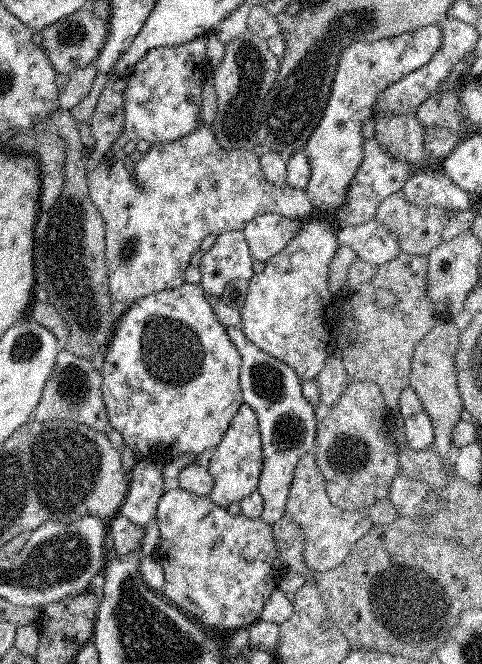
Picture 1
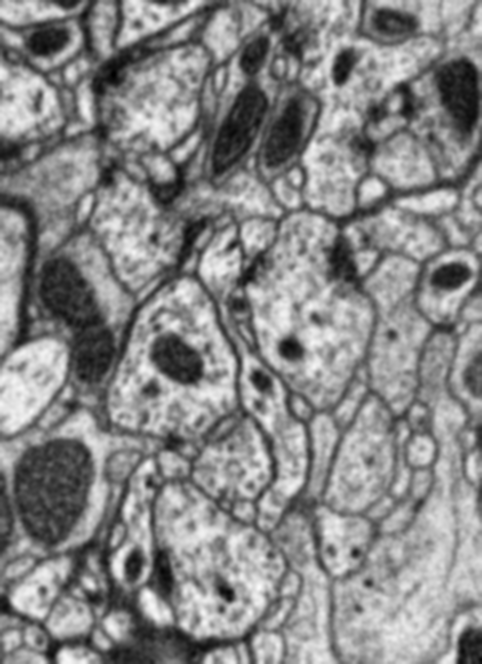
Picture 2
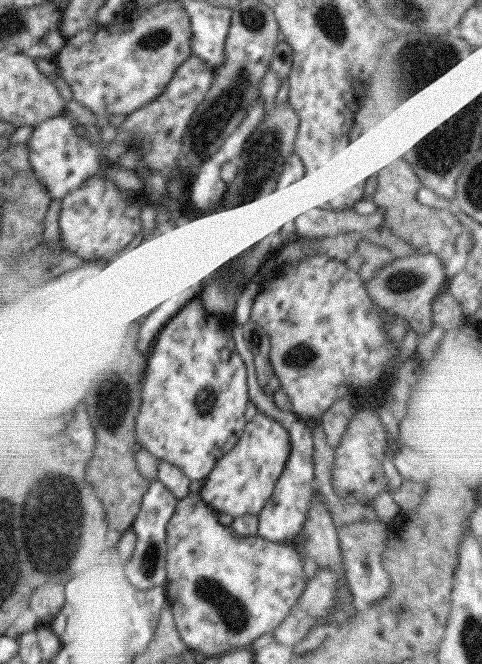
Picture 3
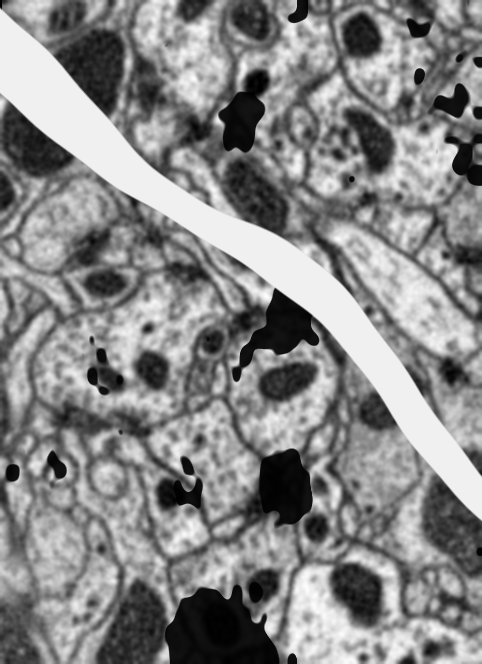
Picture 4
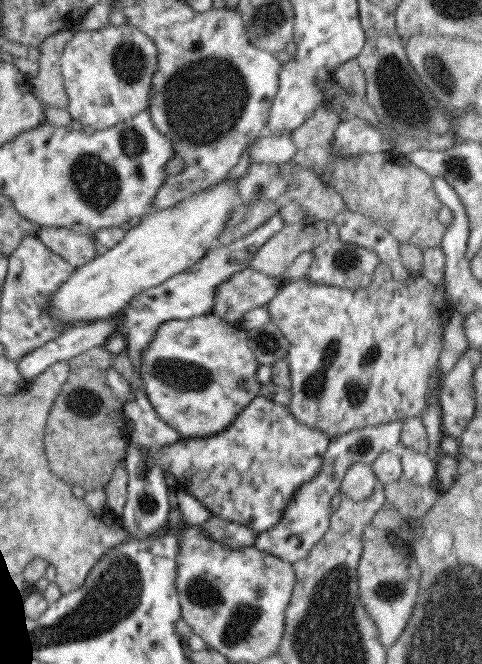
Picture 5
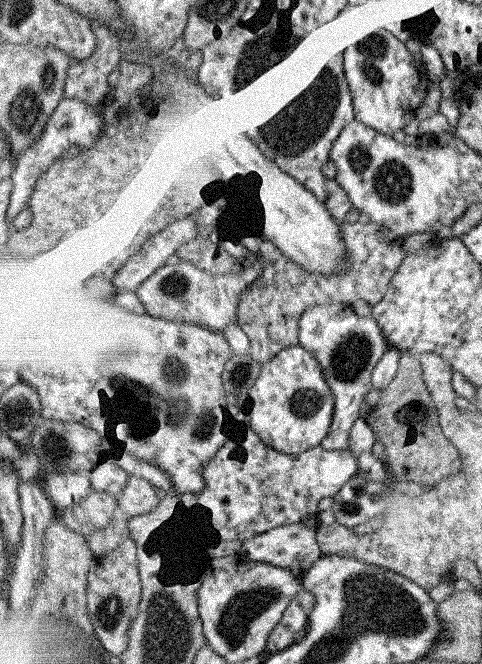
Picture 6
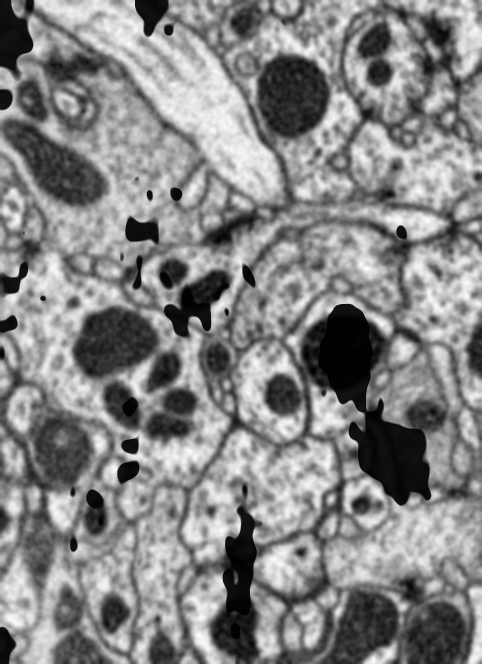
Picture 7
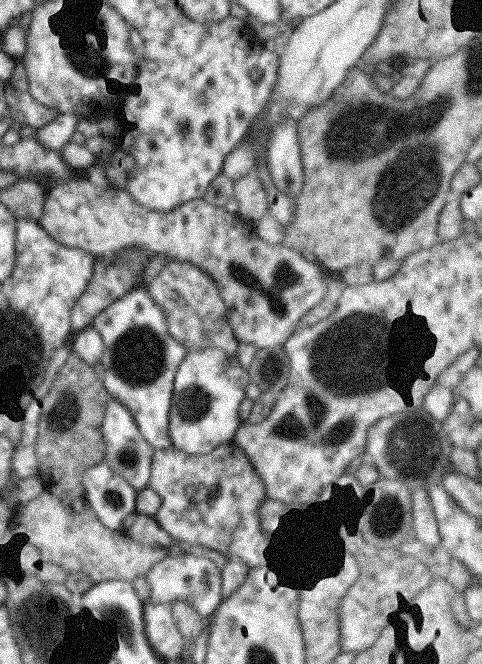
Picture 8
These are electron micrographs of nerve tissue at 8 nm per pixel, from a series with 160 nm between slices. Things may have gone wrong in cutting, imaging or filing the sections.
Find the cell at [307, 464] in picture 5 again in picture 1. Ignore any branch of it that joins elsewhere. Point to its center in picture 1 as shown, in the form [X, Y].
[235, 464]

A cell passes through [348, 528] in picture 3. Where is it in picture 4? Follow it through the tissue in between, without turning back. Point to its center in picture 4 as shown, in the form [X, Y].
[91, 598]

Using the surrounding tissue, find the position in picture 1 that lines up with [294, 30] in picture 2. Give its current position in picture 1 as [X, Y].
[293, 19]

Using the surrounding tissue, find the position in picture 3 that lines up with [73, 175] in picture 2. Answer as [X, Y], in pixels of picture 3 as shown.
[58, 147]

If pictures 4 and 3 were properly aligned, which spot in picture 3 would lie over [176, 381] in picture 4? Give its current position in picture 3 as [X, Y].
[288, 384]

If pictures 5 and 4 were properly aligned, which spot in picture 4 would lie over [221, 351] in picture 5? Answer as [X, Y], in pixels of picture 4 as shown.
[257, 359]

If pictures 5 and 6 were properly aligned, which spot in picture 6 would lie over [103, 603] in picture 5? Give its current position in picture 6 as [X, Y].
[391, 600]

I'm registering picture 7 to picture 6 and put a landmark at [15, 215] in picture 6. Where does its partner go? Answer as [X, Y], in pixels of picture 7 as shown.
[27, 218]

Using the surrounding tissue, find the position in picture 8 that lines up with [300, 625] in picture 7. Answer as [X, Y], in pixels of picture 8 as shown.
[184, 626]

